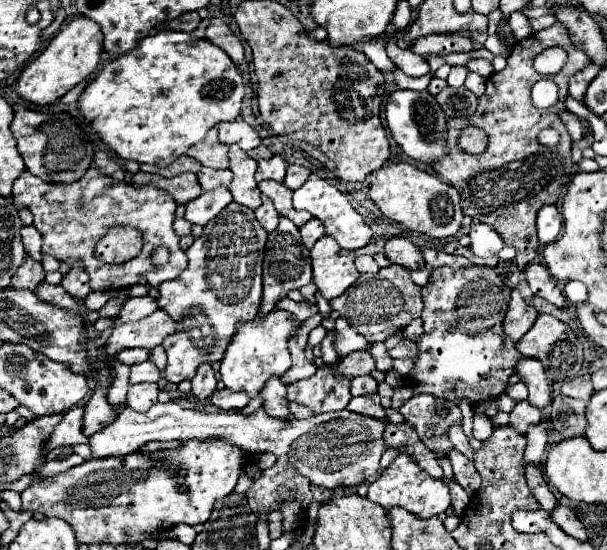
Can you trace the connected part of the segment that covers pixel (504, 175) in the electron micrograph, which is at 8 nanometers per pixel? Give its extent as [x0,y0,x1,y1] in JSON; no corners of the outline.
[433,24,591,270]

